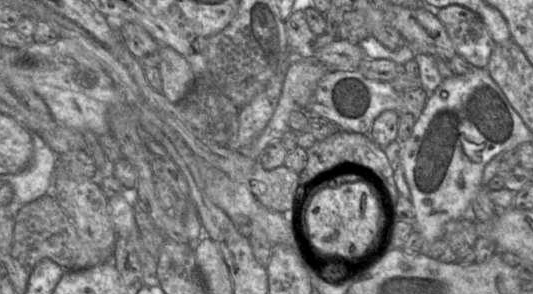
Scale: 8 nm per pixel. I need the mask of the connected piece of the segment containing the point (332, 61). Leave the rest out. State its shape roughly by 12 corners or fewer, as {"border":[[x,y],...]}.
{"border":[[337,39],[315,51],[328,71],[356,70],[359,44]]}

